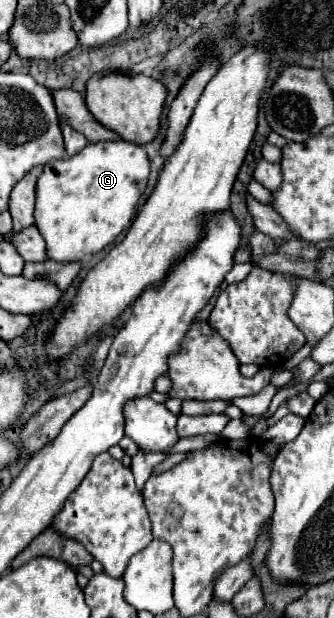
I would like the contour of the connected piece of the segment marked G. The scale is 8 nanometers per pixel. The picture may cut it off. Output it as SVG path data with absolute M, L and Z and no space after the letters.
M116 139L102 143L88 143L80 153L68 159L52 161L44 167L44 173L36 185L36 227L40 229L48 257L56 261L80 261L84 255L102 251L112 243L126 227L130 227L132 217L138 211L138 201L148 185L150 159L142 145Z

